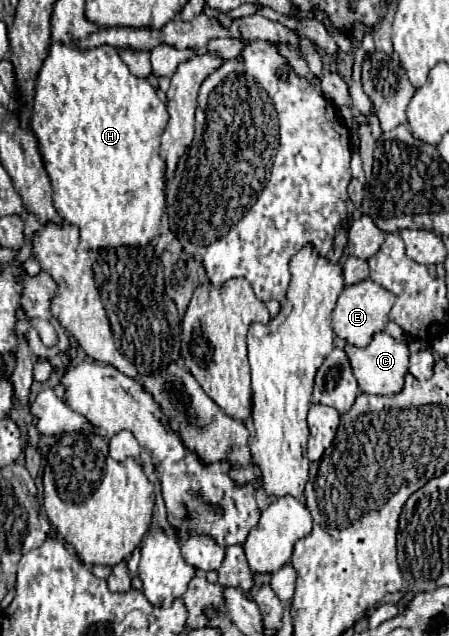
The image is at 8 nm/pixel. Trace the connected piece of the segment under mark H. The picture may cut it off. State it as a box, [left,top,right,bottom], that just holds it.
[31,44,169,250]

